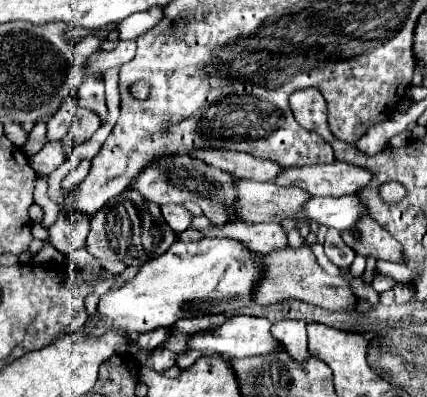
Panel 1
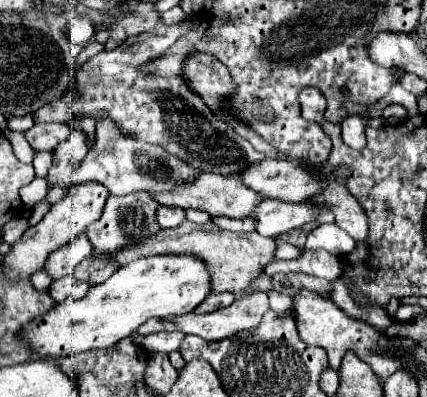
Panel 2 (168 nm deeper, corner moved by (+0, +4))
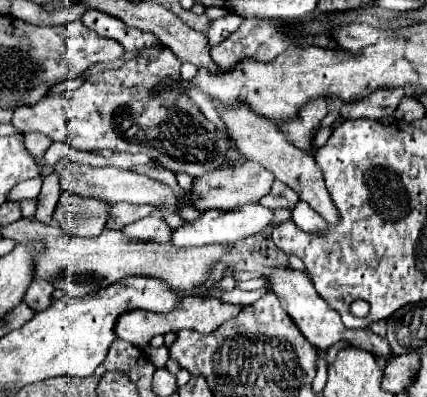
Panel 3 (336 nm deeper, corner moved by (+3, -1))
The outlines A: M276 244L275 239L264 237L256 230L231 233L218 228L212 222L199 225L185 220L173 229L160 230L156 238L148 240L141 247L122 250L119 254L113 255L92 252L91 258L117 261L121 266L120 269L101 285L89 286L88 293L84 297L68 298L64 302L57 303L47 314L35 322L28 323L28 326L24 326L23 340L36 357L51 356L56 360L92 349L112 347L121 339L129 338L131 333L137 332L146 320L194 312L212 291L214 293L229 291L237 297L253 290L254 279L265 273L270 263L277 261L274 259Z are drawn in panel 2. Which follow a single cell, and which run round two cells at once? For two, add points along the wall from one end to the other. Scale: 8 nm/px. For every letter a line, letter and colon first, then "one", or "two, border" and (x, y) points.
A: two, border (121, 266), (135, 258), (151, 254), (192, 252), (205, 264), (213, 290)

